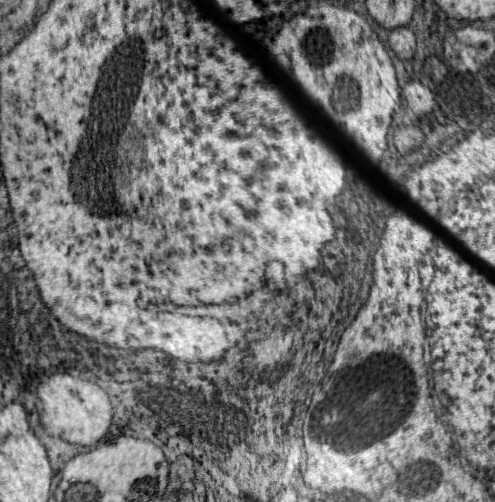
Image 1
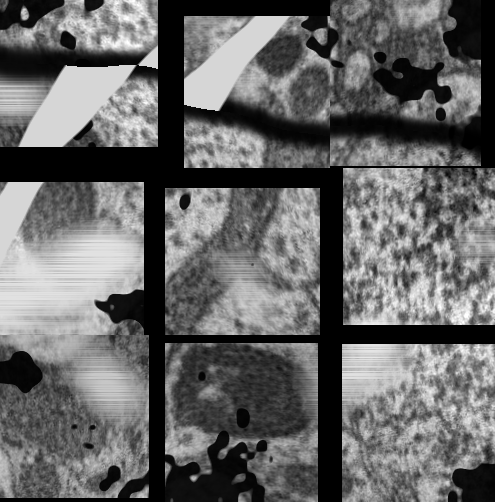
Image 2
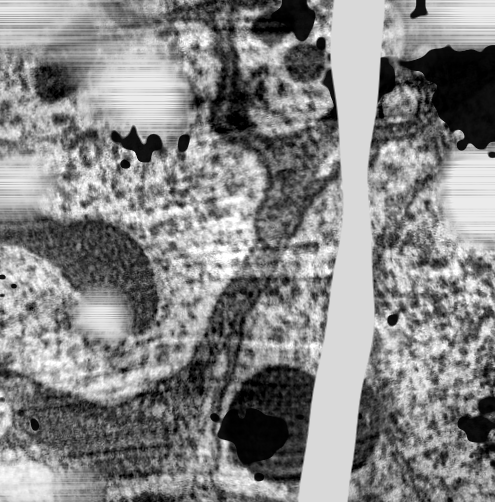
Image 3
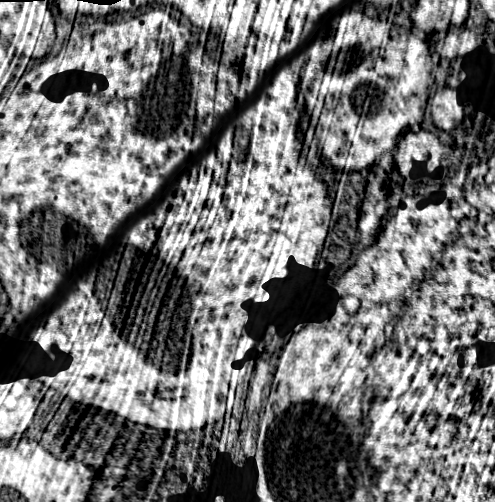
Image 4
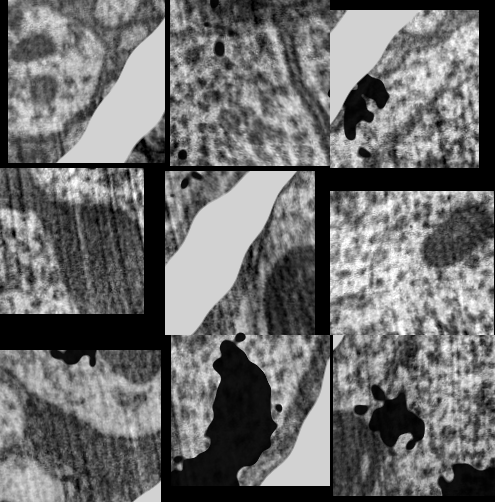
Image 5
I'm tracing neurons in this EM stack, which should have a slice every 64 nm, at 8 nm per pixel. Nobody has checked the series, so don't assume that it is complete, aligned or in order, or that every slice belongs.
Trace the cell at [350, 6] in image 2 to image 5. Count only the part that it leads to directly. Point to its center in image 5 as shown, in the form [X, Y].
[131, 38]

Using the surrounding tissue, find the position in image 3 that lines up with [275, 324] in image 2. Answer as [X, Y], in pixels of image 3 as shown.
[291, 321]

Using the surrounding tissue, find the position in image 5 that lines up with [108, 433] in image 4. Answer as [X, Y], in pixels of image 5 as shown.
[82, 444]

